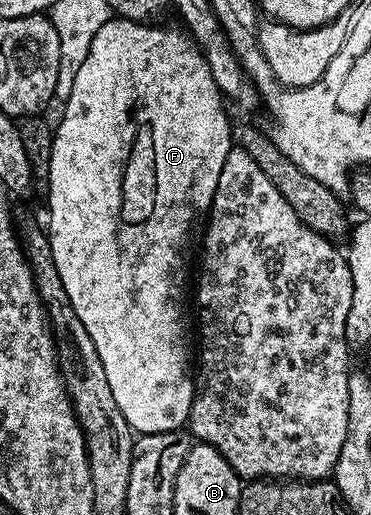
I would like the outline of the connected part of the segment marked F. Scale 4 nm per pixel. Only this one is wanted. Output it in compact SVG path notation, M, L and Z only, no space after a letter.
M112 19L95 33L90 53L75 74L71 95L64 98L63 105L65 118L57 125L53 150L49 153L47 236L55 259L55 271L59 271L63 291L67 291L71 307L75 307L75 315L79 315L83 327L87 327L87 335L91 335L95 351L99 351L99 359L103 359L103 371L107 371L115 403L119 403L119 411L123 411L123 419L127 419L134 434L166 433L181 429L189 420L195 392L195 373L191 365L189 369L189 341L185 338L185 325L181 322L181 316L185 313L185 260L189 257L189 244L193 236L202 232L203 222L209 216L213 196L219 187L219 171L223 171L227 155L235 148L233 125L225 110L226 98L211 75L211 67L204 53L184 28L160 29L157 23Z

